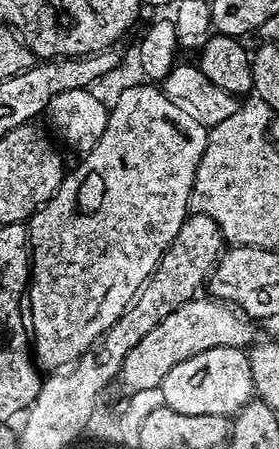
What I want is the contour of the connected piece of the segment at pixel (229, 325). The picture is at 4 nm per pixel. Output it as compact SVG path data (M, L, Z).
M205 299L183 302L167 314L150 334L143 335L142 340L126 354L118 377L118 384L125 388L125 393L160 386L178 362L186 362L186 358L194 358L194 354L202 354L202 350L214 350L218 346L247 349L253 343L253 321L240 308L224 300Z

